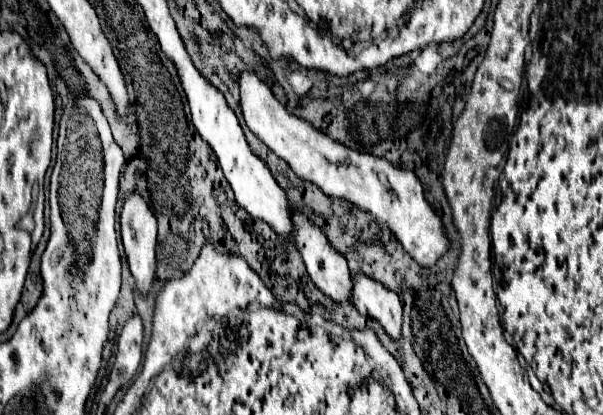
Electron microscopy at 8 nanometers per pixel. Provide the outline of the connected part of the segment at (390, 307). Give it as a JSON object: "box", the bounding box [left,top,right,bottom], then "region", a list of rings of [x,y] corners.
{"box":[351,273,403,339],"region":[[[361,273],[351,275],[351,279],[353,279],[351,301],[359,309],[359,313],[377,319],[381,327],[393,339],[397,339],[401,335],[401,321],[403,321],[403,309],[397,293]]]}

